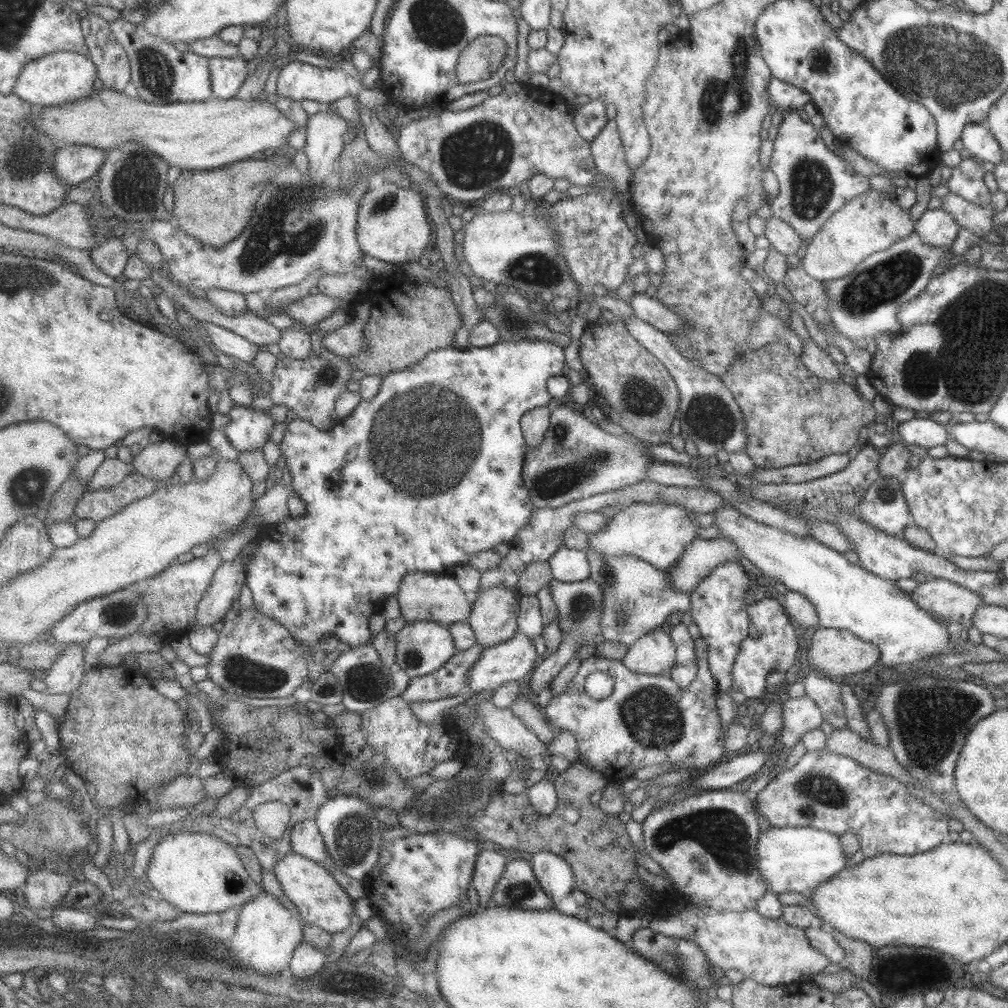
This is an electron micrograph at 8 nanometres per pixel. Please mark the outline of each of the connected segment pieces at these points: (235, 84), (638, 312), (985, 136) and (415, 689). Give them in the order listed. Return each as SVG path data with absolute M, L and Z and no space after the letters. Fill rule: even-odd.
M221 58L210 59L210 66L213 78L214 96L220 99L229 100L235 97L239 88L245 84L253 66L245 58Z
M638 293L631 299L630 308L635 317L649 324L655 330L665 333L683 331L686 328L686 323L665 309L660 303L654 297L647 297L645 293Z
M985 122L965 125L959 139L963 148L967 148L976 160L991 162L993 165L1005 160L1006 154L1001 151Z
M477 643L469 651L459 651L437 673L411 678L401 701L410 705L422 700L442 700L469 690L472 669L485 652L486 648Z

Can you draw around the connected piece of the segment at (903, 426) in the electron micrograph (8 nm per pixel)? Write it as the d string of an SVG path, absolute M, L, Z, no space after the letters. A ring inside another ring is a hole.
M914 416L897 426L900 440L908 444L916 444L924 449L944 444L947 440L946 425L939 424L929 418Z

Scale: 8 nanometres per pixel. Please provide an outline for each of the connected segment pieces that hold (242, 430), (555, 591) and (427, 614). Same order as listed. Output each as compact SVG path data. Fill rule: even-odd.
M233 406L227 414L230 422L222 431L239 453L261 450L271 440L276 423L269 412L252 406Z
M587 577L577 582L549 582L551 595L558 608L563 634L571 633L581 639L581 646L595 640L601 634L601 607L604 595L601 586Z
M417 570L405 575L398 594L403 617L407 622L463 622L469 619L473 611L473 602L461 588L460 582L453 576L433 574Z

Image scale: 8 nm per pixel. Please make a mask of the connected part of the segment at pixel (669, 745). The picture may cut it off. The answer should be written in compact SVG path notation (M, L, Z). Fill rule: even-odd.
M698 637L693 641L692 650L697 657L698 670L693 681L685 690L677 690L676 684L672 683L669 673L658 676L647 674L636 674L628 670L619 660L606 660L601 656L592 655L580 662L580 667L572 681L568 684L567 690L555 696L547 707L543 708L546 718L557 729L569 730L577 737L578 760L581 764L589 766L591 770L605 776L607 782L620 782L633 776L639 768L645 766L659 765L671 766L677 764L680 770L688 769L702 771L711 768L724 756L725 744L721 737L721 722L715 707L715 700L718 696L718 687L712 675L709 673L707 661L707 646L703 638ZM597 670L607 672L613 678L612 692L609 698L594 700L585 694L583 684L585 678Z

